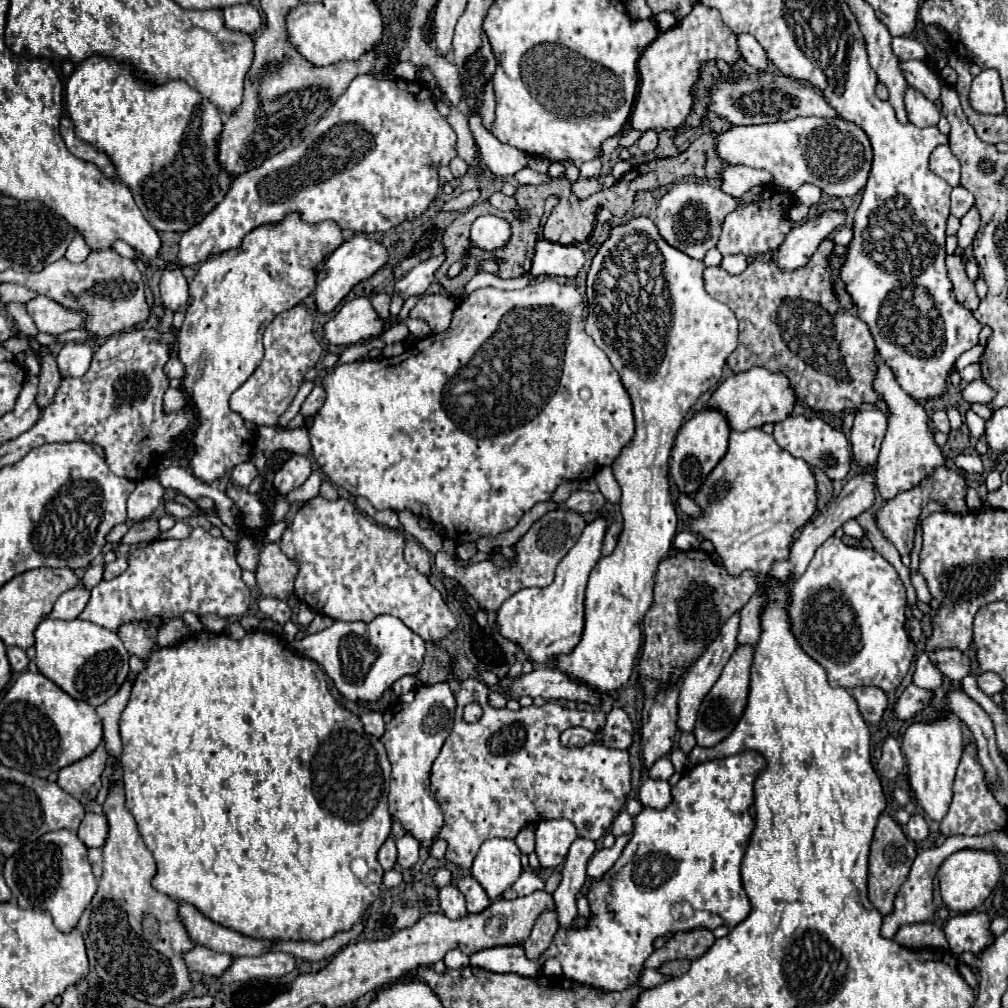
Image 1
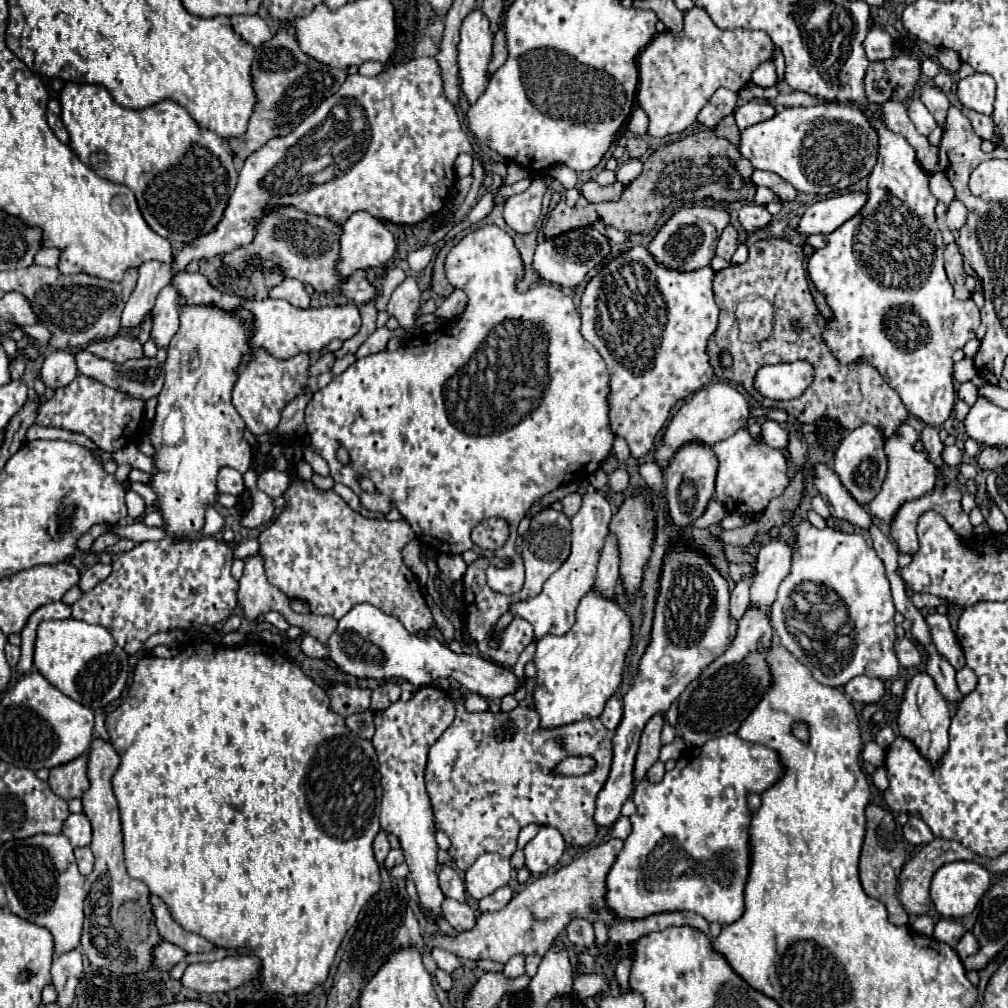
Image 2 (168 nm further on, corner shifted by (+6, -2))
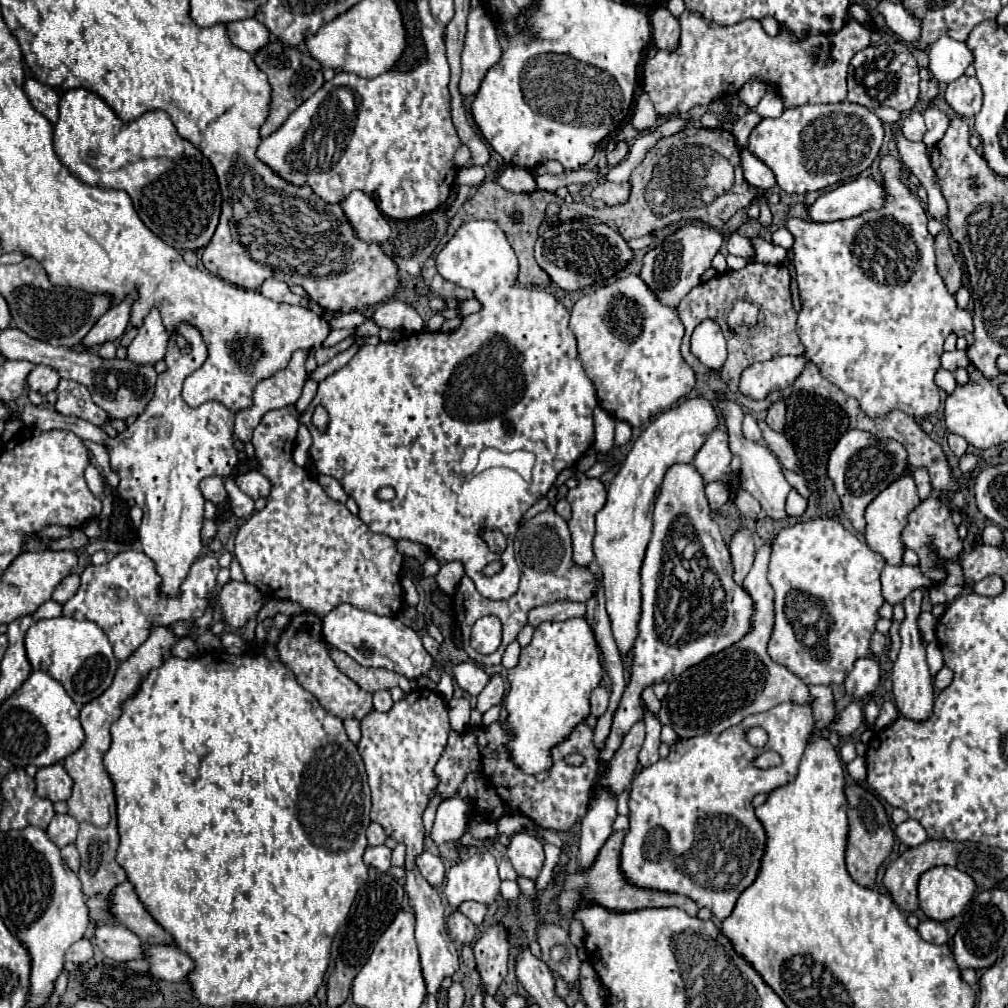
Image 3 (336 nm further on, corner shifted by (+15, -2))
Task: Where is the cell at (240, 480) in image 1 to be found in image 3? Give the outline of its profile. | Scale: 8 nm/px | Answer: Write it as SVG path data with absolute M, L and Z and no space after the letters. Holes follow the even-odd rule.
M205 477L201 483L199 483L199 489L203 493L203 497L211 503L221 503L227 499L227 491L223 487L223 479L221 477Z

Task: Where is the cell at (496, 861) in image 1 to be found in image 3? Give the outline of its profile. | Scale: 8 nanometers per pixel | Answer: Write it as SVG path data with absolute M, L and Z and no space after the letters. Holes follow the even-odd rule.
M483 849L451 867L445 881L445 897L453 909L463 901L491 905L499 895L499 883L497 861Z

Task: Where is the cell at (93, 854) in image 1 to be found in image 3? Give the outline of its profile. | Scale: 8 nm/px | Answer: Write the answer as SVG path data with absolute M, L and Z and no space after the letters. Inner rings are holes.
M67 845L61 849L61 855L71 871L79 871L79 851L75 845Z

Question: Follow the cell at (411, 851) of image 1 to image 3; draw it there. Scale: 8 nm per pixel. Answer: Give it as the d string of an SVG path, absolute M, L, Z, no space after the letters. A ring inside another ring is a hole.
M377 845L377 847L367 847L363 861L369 867L375 867L379 871L389 871L391 867L391 849L385 845Z

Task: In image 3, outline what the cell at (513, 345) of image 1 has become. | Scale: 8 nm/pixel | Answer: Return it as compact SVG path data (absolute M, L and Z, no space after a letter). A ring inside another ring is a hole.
M469 221L469 223L461 225L457 229L457 233L453 235L453 239L449 239L447 245L441 249L441 253L437 255L437 269L439 269L439 273L447 281L457 283L461 287L469 287L475 293L475 297L483 303L483 309L479 313L463 317L461 327L457 331L451 331L451 333L443 333L443 331L423 333L421 331L421 333L411 333L411 335L399 339L397 343L363 345L355 353L355 357L341 371L329 375L327 379L323 379L319 383L315 399L311 401L309 409L303 415L299 415L299 421L307 425L311 437L313 437L311 459L313 459L317 471L323 473L323 475L335 477L343 485L347 495L353 497L355 503L359 505L359 517L369 525L371 531L389 535L391 539L407 539L407 541L413 541L413 543L427 545L431 549L429 551L431 557L439 565L445 565L445 561L459 561L459 563L463 563L465 575L473 579L477 591L483 597L495 599L495 601L509 599L517 591L517 587L519 587L519 567L517 567L515 557L513 557L513 537L515 537L515 533L519 529L519 521L521 521L521 517L527 513L527 509L531 505L535 505L543 495L547 495L547 491L551 489L553 481L557 479L557 475L565 467L571 467L585 453L585 449L591 447L593 429L595 429L593 427L593 409L597 405L597 395L595 395L595 387L593 387L591 379L583 371L583 365L581 365L581 359L579 359L579 353L577 353L577 339L575 339L573 331L569 329L569 311L551 293L547 293L543 289L531 289L531 287L527 289L527 287L515 285L519 271L518 259L515 251L511 249L511 245L507 243L505 233L497 227L497 223L493 223L493 221ZM317 405L323 405L327 415L329 415L329 423L327 423L327 429L323 433L311 423L311 413L313 413L313 409ZM483 447L495 447L495 449L505 451L505 453L517 451L517 449L533 451L537 455L537 463L535 463L535 469L533 469L533 481L527 483L519 473L515 473L515 471L501 471L501 469L483 471L479 475L471 477L471 481L465 481L465 475L475 469L477 457L479 457ZM387 485L395 489L395 499L391 499L391 501L377 499L377 491L381 487L387 487ZM483 529L497 529L497 531L501 531L507 537L505 553L501 553L501 555L491 553L487 543L481 539L481 531ZM491 561L501 561L501 565L503 565L501 579L483 579L481 569L487 563L491 563Z

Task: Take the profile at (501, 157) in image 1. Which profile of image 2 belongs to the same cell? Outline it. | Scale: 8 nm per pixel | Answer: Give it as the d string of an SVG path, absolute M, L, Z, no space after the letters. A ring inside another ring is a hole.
M476 5L460 27L458 43L458 67L460 67L460 89L468 103L474 105L488 85L486 67L492 55L492 33L486 15Z

